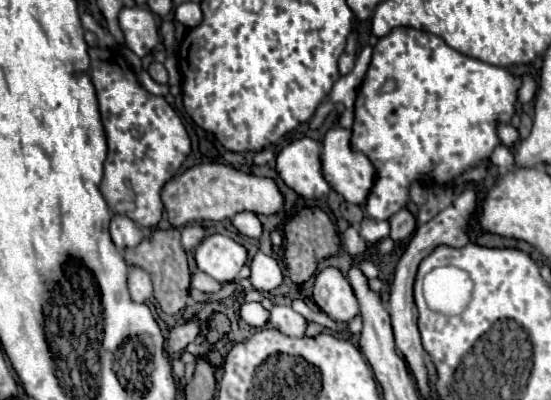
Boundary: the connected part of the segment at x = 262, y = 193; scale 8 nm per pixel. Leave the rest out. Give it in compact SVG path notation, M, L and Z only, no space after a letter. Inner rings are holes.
M220 163L196 165L182 175L172 177L162 189L162 201L172 227L184 227L194 221L224 221L242 211L256 215L276 215L284 209L284 195L274 179L244 173L232 165Z

